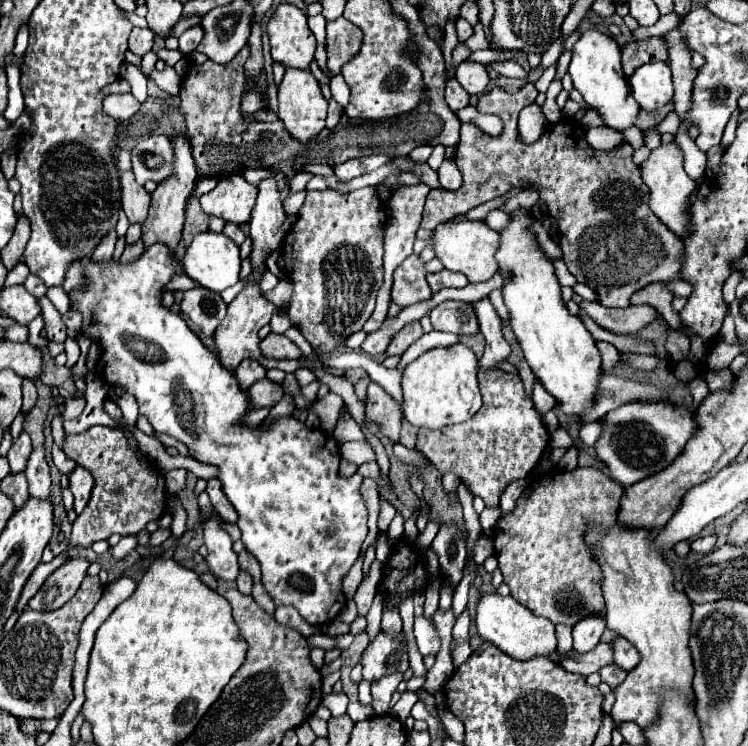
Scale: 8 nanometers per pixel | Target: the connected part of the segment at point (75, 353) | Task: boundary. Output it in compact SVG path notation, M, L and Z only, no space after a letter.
M67 337L67 341L65 341L65 355L67 355L67 367L73 367L73 365L75 365L75 361L79 359L79 355L81 355L77 339Z

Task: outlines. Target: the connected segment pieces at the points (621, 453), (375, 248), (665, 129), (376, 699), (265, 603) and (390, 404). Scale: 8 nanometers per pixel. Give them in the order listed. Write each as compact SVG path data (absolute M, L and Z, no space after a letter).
M631 401L609 411L603 417L603 431L595 443L597 457L609 467L609 475L623 487L639 483L663 469L667 469L687 441L697 431L697 421L685 407L669 405L665 401Z
M363 187L353 193L339 193L335 189L307 191L305 203L299 209L299 219L283 239L281 255L285 257L285 271L293 283L293 295L285 305L287 317L311 343L315 353L331 353L345 345L345 339L363 329L365 321L375 309L375 297L383 285L383 235L387 223L387 209L377 197L375 187Z
M672 111L667 115L664 121L662 121L658 125L657 131L660 135L664 133L670 133L674 135L676 131L678 130L679 126L680 126L679 118L677 114L675 113L675 111Z
M393 673L393 675L387 675L387 677L381 677L379 681L371 683L371 697L373 697L373 709L377 715L389 711L389 701L391 701L391 695L395 693L397 685L401 683L401 673Z
M255 583L255 585L253 585L253 593L251 593L251 597L253 597L253 599L261 605L261 609L265 609L269 615L275 613L275 605L273 605L271 597L265 593L265 589L263 589L261 583Z
M371 383L367 389L367 403L365 403L365 415L369 421L381 425L383 433L391 439L399 439L401 429L401 407L391 399L391 395L385 393L377 383Z

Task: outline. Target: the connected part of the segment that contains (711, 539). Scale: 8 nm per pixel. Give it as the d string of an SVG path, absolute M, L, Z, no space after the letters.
M709 535L709 537L699 537L691 543L691 551L695 553L711 553L713 551L713 545L715 545L715 535Z

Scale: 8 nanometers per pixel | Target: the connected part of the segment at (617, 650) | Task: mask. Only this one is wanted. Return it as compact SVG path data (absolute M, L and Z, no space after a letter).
M617 637L617 639L611 641L611 647L613 647L613 653L615 653L615 663L619 667L629 671L629 669L633 669L633 665L637 665L639 653L637 653L637 649L633 649L633 645L629 645L627 639Z

